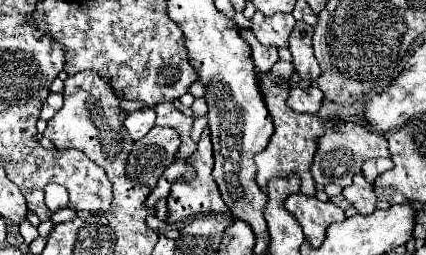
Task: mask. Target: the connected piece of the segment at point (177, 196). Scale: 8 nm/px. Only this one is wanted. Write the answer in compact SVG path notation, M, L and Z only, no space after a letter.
M209 127L201 133L201 139L197 143L197 151L191 155L191 165L195 169L195 179L191 181L177 181L167 197L167 207L169 207L169 217L167 217L167 223L173 225L173 223L179 223L181 219L189 217L189 215L197 215L197 213L225 213L227 211L227 205L223 203L221 199L221 193L211 177L211 131Z

